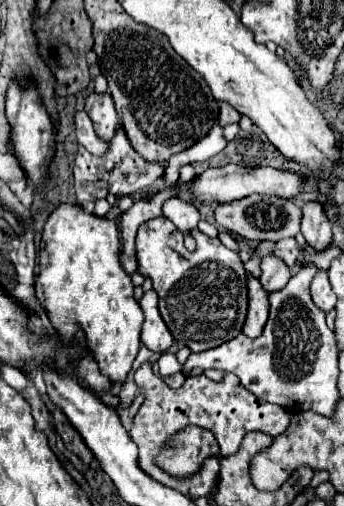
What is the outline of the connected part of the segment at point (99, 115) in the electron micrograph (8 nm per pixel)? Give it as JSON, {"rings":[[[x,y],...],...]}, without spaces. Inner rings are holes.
{"rings":[[[91,92],[85,100],[85,112],[89,114],[89,118],[93,122],[95,134],[103,142],[111,142],[111,138],[115,136],[115,128],[119,124],[119,116],[115,112],[115,104],[113,104],[111,96]]]}

